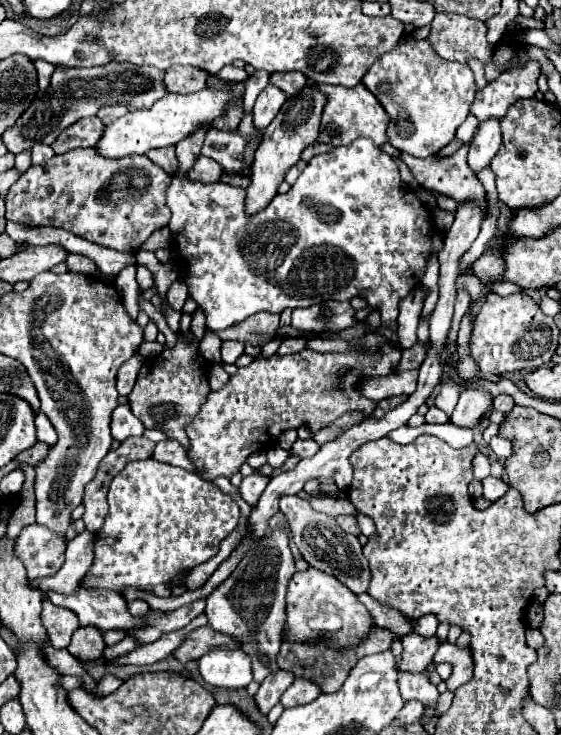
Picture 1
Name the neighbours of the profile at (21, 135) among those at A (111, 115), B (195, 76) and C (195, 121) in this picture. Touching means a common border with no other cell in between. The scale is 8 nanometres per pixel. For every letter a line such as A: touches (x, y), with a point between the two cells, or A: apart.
A: touches (111, 105)
B: touches (163, 83)
C: touches (152, 104)

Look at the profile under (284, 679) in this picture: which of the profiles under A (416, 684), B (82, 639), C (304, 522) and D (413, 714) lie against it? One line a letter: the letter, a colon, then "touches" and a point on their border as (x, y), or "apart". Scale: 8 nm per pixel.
A: apart
B: apart
C: apart
D: apart

